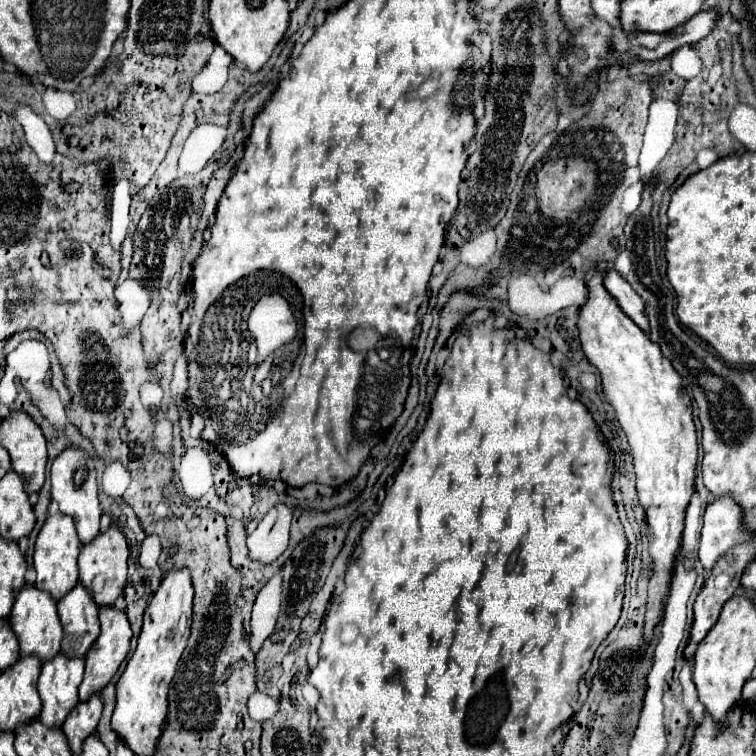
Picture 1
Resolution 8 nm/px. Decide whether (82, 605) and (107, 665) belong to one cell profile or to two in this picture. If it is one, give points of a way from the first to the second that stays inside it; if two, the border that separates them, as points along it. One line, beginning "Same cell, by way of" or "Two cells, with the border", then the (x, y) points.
Two cells, with the border (85, 659), (101, 632), (99, 609)

